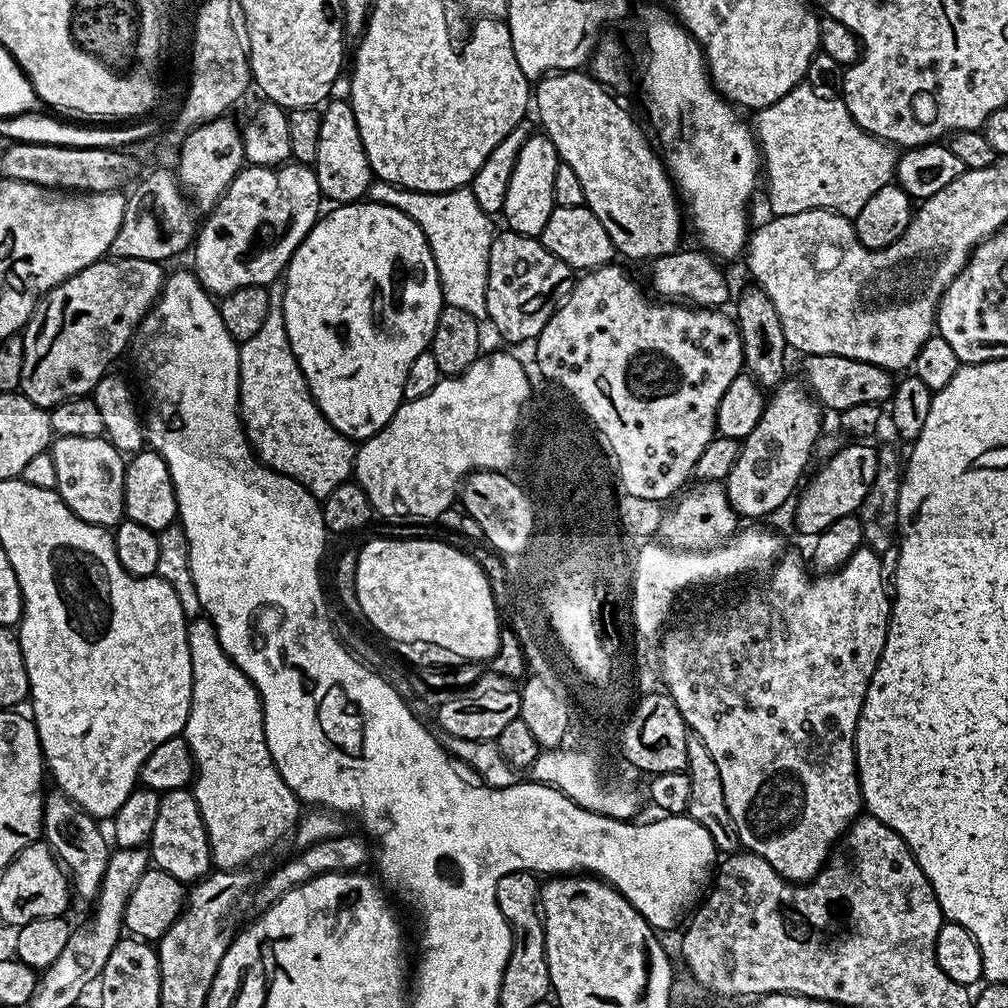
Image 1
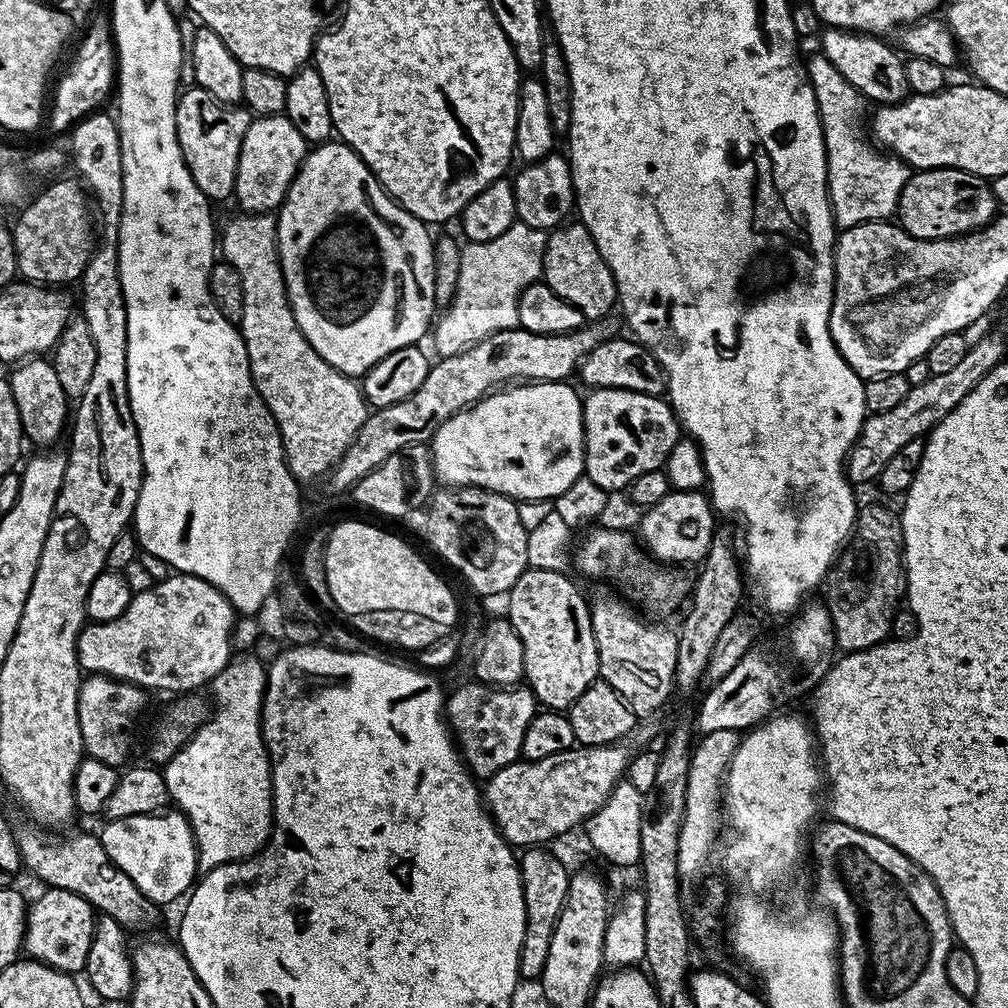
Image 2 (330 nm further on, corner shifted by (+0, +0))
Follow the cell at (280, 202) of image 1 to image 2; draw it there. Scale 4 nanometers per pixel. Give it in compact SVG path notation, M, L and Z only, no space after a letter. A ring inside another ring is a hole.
M286 115L279 116L256 116L250 122L246 130L246 138L242 138L242 150L238 158L238 174L236 175L236 190L234 200L246 212L272 212L279 209L280 205L288 198L288 191L294 182L294 178L300 172L300 167L304 164L304 158L310 151L307 140L298 134L294 127L294 122Z

